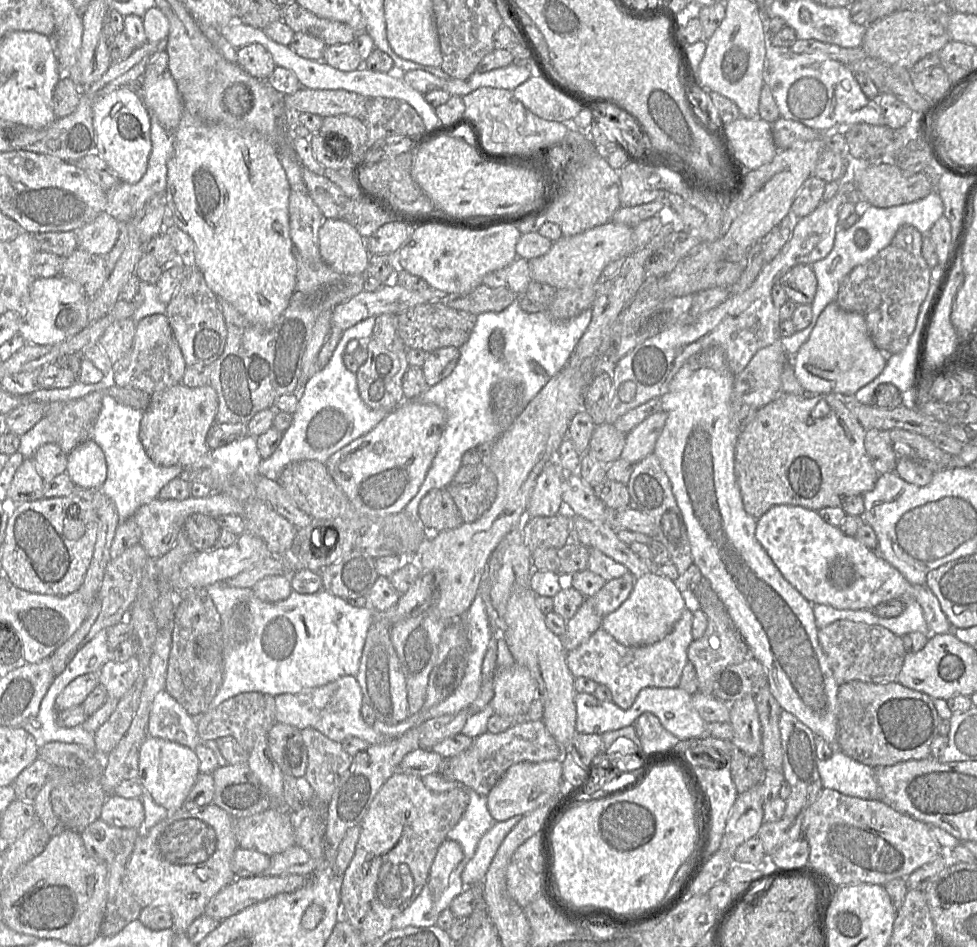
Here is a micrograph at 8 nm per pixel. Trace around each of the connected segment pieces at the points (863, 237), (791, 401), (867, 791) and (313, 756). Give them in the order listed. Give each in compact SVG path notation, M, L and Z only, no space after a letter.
M932 191L925 198L899 206L879 208L865 205L860 211L860 218L849 229L838 228L831 252L822 260L811 265L817 278L817 291L812 306L812 320L809 326L801 331L796 331L789 337L782 337L780 343L784 347L788 357L792 360L799 348L810 336L817 320L825 307L835 302L842 279L856 266L862 265L887 247L894 238L897 230L903 225L915 227L921 234L929 235L929 231L935 222L943 216L944 205L936 191Z
M781 393L757 410L736 443L735 475L746 512L758 520L773 506L780 504L820 511L827 507L841 507L850 497L874 489L879 474L864 446L866 431L844 402L833 393Z
M841 750L827 760L817 762L823 788L865 800L880 800L881 791L874 768L858 762Z
M314 728L301 730L307 747L308 763L305 778L315 795L328 804L342 777L349 770L353 757L342 747Z

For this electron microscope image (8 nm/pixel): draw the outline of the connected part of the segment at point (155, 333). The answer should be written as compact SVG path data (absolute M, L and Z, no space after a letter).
M153 314L138 321L132 349L113 364L116 386L138 389L152 396L176 384L170 373L168 360L168 349L172 339L173 330L167 315Z

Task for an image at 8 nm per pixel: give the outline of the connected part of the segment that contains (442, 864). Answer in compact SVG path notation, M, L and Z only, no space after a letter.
M446 839L441 843L427 881L434 899L437 899L447 888L450 874L460 864L463 857L464 853L458 842Z

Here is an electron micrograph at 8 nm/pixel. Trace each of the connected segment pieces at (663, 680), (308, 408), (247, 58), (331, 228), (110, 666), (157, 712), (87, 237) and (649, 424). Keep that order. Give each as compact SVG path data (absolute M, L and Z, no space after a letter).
M685 607L679 620L662 640L650 645L627 647L615 640L602 627L595 631L585 642L576 649L566 653L567 666L574 678L586 677L597 684L607 686L612 693L612 701L622 710L630 708L638 693L647 687L675 688L678 687L684 666L688 662L688 648L692 637L693 613Z
M376 317L361 320L346 329L326 366L316 371L306 383L293 413L290 427L283 433L280 445L274 453L262 459L259 475L277 481L284 468L301 460L318 460L321 463L355 439L368 433L391 411L368 407L360 397L357 375L346 368L343 355L347 343L352 339L366 342L372 337Z
M252 43L234 51L236 63L249 75L266 81L276 65L271 53L261 44Z
M325 218L318 232L321 258L344 274L367 272L370 254L365 239L347 221Z
M132 656L125 662L116 662L108 659L98 673L99 685L104 687L107 697L121 699L131 689L139 675L139 661L136 656Z
M162 690L153 700L147 734L195 749L201 742L196 725L200 717L190 716L168 692Z
M105 212L75 231L78 249L99 256L105 256L111 251L118 234L118 222Z
M664 411L651 414L626 434L620 458L637 463L653 453L667 419Z

